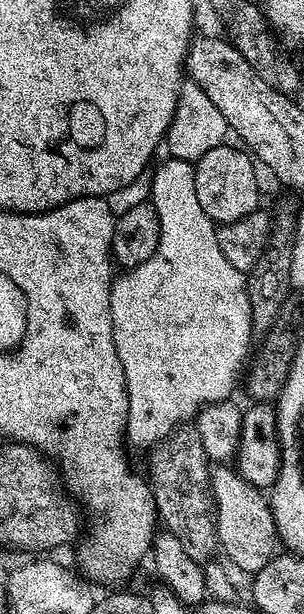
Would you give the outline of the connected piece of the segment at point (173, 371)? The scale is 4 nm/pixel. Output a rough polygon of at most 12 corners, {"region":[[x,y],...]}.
{"region":[[194,163],[154,167],[160,248],[109,290],[125,438],[228,399],[253,346]]}

